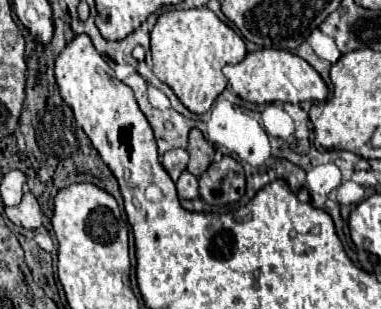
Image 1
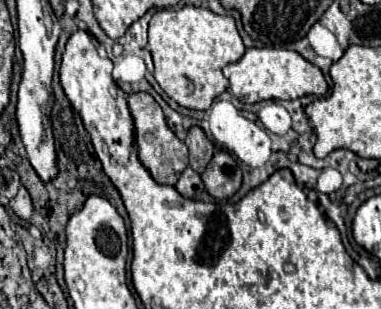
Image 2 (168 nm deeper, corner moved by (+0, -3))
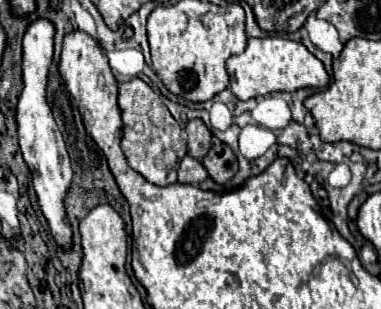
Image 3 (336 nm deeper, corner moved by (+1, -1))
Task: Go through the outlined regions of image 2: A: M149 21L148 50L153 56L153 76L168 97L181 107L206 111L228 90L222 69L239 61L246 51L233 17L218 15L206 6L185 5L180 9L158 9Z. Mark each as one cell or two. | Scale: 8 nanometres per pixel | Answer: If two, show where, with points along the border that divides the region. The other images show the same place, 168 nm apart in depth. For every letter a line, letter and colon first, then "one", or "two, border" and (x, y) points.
A: one

